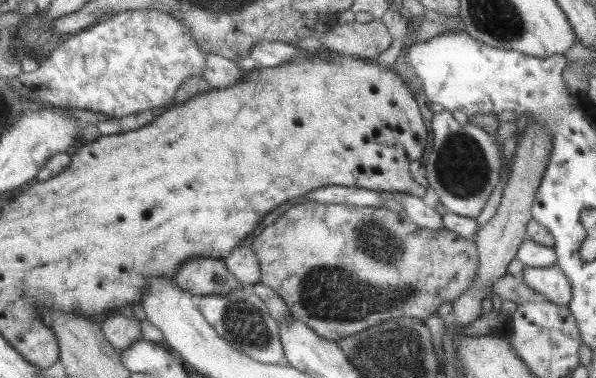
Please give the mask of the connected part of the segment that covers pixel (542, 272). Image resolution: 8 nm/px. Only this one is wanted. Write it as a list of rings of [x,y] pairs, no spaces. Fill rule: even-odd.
[[[556,264],[547,267],[524,266],[520,277],[539,298],[557,305],[567,305],[572,289],[565,274]]]

